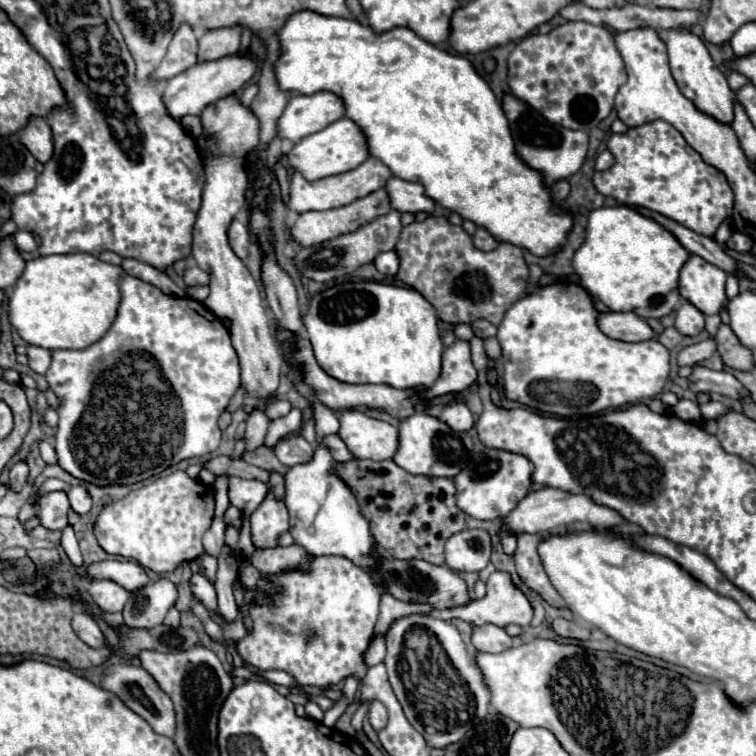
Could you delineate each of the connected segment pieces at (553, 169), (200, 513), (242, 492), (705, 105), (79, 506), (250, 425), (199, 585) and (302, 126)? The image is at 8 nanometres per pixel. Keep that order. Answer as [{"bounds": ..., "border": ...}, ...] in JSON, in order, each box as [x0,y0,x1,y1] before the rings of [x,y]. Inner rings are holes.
[{"bounds":[503,94,589,186],"border":[[[511,94],[505,96],[503,110],[509,120],[509,128],[511,128],[511,136],[513,136],[513,144],[515,144],[515,154],[529,168],[537,170],[543,176],[543,182],[547,186],[551,186],[557,180],[565,180],[565,178],[573,176],[583,166],[587,146],[589,146],[587,132],[569,130],[569,128],[561,128],[557,124],[551,124],[539,112],[535,112],[533,108],[529,108],[525,102],[517,100]]]},{"bounds":[93,470,215,574],"border":[[[179,470],[179,472],[173,472],[173,474],[165,476],[165,478],[157,478],[157,480],[153,480],[151,484],[141,486],[141,488],[137,488],[137,490],[129,492],[125,498],[117,500],[117,502],[107,504],[107,506],[99,512],[97,522],[95,522],[97,530],[93,528],[93,532],[95,532],[95,538],[97,538],[99,546],[101,546],[107,554],[113,554],[113,556],[123,556],[123,558],[131,558],[131,560],[137,560],[143,568],[151,568],[151,570],[153,570],[153,572],[157,572],[157,574],[167,574],[167,572],[173,572],[173,570],[175,570],[181,562],[191,562],[191,560],[195,560],[199,554],[203,554],[201,538],[203,538],[205,530],[211,526],[213,512],[215,512],[215,494],[213,494],[213,488],[211,488],[211,486],[207,486],[207,484],[203,484],[203,482],[201,482],[201,480],[197,480],[197,478],[189,478],[185,472],[181,472],[181,470]]]},{"bounds":[229,476,269,516],"border":[[[231,476],[231,482],[229,482],[229,500],[245,516],[249,516],[253,510],[259,508],[259,504],[265,500],[267,492],[269,492],[269,486],[265,482],[243,480],[243,478]]]},{"bounds":[663,28,735,126],"border":[[[679,28],[679,30],[667,30],[663,34],[663,42],[667,46],[671,72],[673,72],[673,78],[677,80],[677,86],[679,86],[681,94],[685,98],[689,98],[699,112],[715,118],[721,124],[731,126],[735,92],[727,86],[725,74],[715,66],[715,62],[711,60],[711,56],[709,56],[705,44],[701,42],[701,38],[695,36],[689,28]]]},{"bounds":[67,486,91,514],"border":[[[71,486],[71,490],[67,492],[69,494],[69,502],[71,502],[71,508],[77,512],[77,514],[87,514],[91,510],[91,496],[87,492],[85,486]]]},{"bounds":[245,410,267,452],"border":[[[255,410],[251,414],[251,418],[247,420],[247,430],[245,430],[245,452],[253,452],[257,450],[267,434],[267,416],[261,410]]]},{"bounds":[191,572,219,614],"border":[[[199,572],[193,574],[193,578],[191,578],[191,592],[195,594],[195,598],[197,598],[205,608],[209,608],[209,610],[213,610],[213,612],[219,614],[219,610],[217,610],[215,586],[213,586],[205,576],[201,576]]]},{"bounds":[277,92,345,142],"border":[[[317,92],[313,96],[293,94],[281,118],[277,120],[277,136],[299,142],[301,138],[323,130],[331,122],[339,120],[345,108],[331,92]]]}]

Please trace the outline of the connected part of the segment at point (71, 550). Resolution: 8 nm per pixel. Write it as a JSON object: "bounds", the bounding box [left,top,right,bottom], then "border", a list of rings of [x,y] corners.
{"bounds":[63,524,83,566],"border":[[[67,524],[67,528],[63,530],[63,548],[65,548],[65,552],[67,552],[67,556],[71,558],[71,562],[73,564],[77,564],[77,566],[83,566],[83,558],[81,558],[81,552],[79,552],[79,544],[77,544],[77,540],[75,540],[75,534],[73,534],[73,526],[71,524]]]}

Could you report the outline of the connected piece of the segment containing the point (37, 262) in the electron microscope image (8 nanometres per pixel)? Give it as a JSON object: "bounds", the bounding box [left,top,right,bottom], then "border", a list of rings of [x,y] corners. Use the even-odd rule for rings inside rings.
{"bounds":[7,252,123,350],"border":[[[85,252],[37,256],[25,264],[23,274],[7,298],[9,322],[27,344],[47,350],[87,348],[115,320],[121,300],[119,278],[123,274],[121,266],[101,262],[97,256]]]}

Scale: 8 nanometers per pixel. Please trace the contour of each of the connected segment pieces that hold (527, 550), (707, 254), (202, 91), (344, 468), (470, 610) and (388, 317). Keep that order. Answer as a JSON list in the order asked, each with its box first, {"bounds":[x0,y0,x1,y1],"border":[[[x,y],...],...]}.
[{"bounds":[515,536,563,606],"border":[[[519,536],[517,546],[519,550],[515,550],[515,566],[517,566],[517,574],[521,576],[521,580],[533,588],[535,592],[539,592],[549,604],[553,606],[563,606],[561,596],[557,594],[557,590],[551,586],[541,562],[539,562],[539,554],[537,554],[537,544],[543,540],[545,536]]]},{"bounds":[631,206,741,276],"border":[[[631,206],[631,208],[637,210],[639,214],[651,218],[651,220],[655,220],[655,222],[661,224],[665,230],[669,230],[687,252],[705,258],[707,262],[719,266],[721,270],[725,270],[725,272],[729,272],[729,274],[741,276],[741,274],[737,272],[737,262],[735,262],[731,256],[727,256],[727,254],[721,250],[721,246],[719,246],[717,242],[713,242],[711,238],[701,236],[701,234],[697,234],[697,232],[693,232],[693,230],[677,224],[675,220],[659,214],[659,212],[651,212],[649,208],[643,208],[643,206]]]},{"bounds":[163,56,255,122],"border":[[[225,56],[221,60],[213,60],[213,62],[203,62],[203,64],[195,64],[189,70],[181,72],[179,76],[171,78],[163,90],[163,100],[165,100],[165,108],[169,112],[169,116],[173,116],[177,122],[181,122],[183,116],[187,114],[201,114],[209,104],[217,102],[219,98],[225,98],[233,92],[237,92],[253,74],[255,74],[255,60],[251,56]]]},{"bounds":[333,458,467,564],"border":[[[357,458],[349,460],[349,464],[335,464],[333,472],[357,496],[375,542],[393,558],[423,558],[431,564],[445,564],[445,540],[467,528],[467,516],[455,506],[455,486],[449,478],[413,476],[393,460],[375,462]]]},{"bounds":[429,570,533,628],"border":[[[495,570],[489,580],[487,580],[487,594],[483,600],[473,600],[469,606],[465,608],[457,608],[457,610],[447,610],[447,612],[439,612],[439,610],[431,610],[429,612],[435,618],[441,620],[451,620],[451,618],[461,618],[465,622],[469,622],[471,626],[483,626],[483,624],[495,624],[495,626],[507,626],[507,624],[517,624],[521,628],[527,628],[531,624],[533,618],[533,606],[529,602],[529,598],[513,584],[509,572],[501,572]]]},{"bounds":[303,282,443,390],"border":[[[343,282],[315,294],[303,318],[319,366],[349,384],[387,384],[399,390],[433,386],[441,374],[443,342],[435,308],[413,288],[381,282]]]}]

